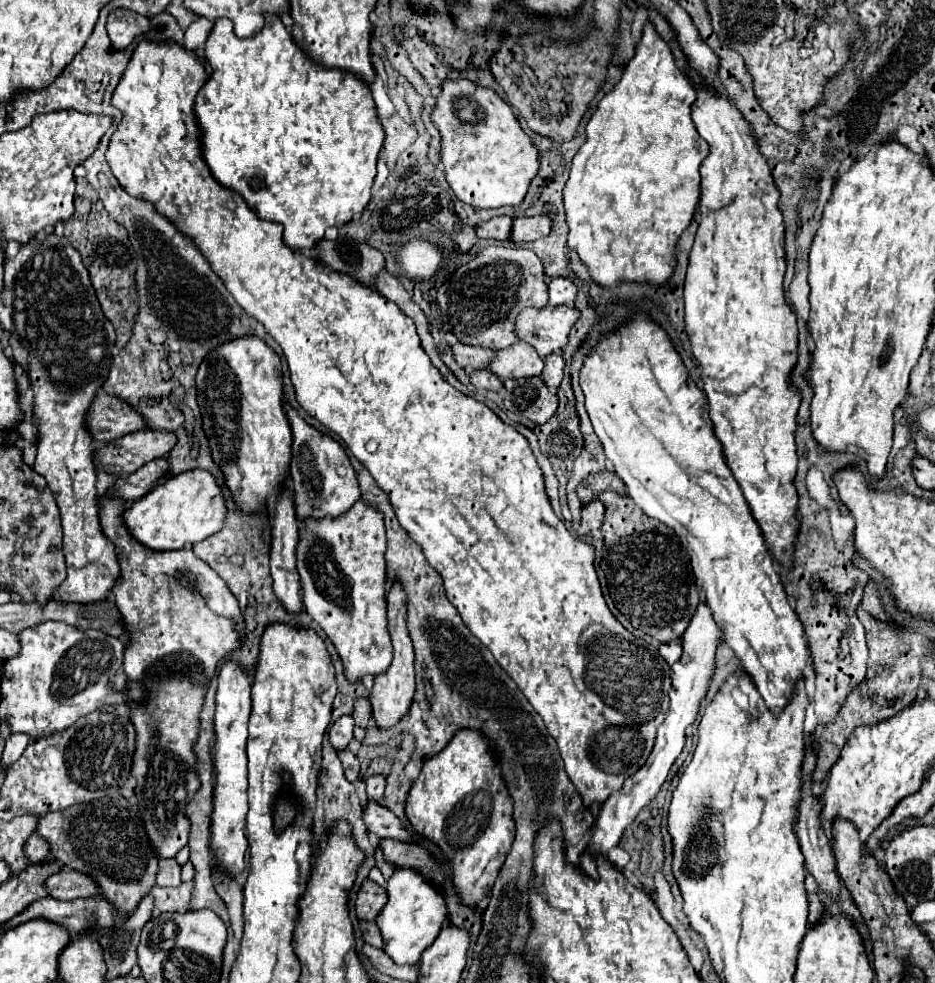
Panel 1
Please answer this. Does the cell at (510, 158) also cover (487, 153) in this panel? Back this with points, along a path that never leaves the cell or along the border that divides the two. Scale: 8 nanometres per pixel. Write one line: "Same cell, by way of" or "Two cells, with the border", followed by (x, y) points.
Same cell, by way of (498, 150)

